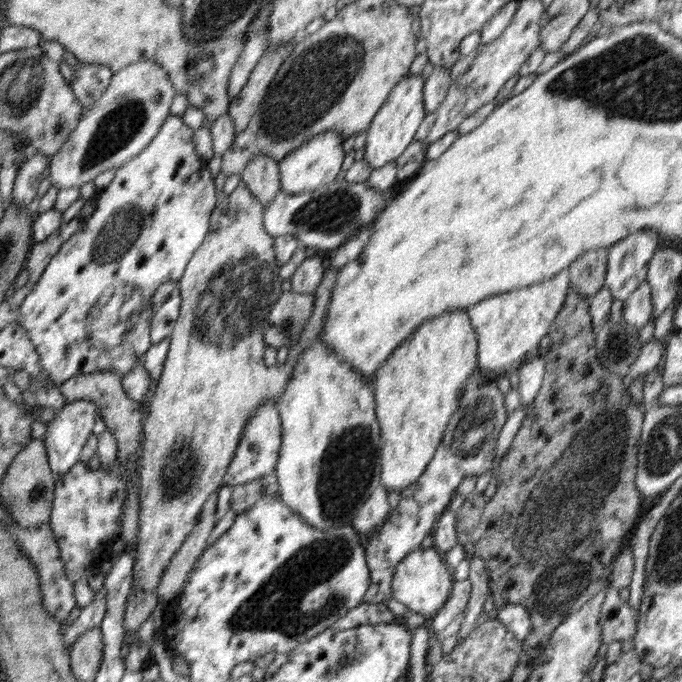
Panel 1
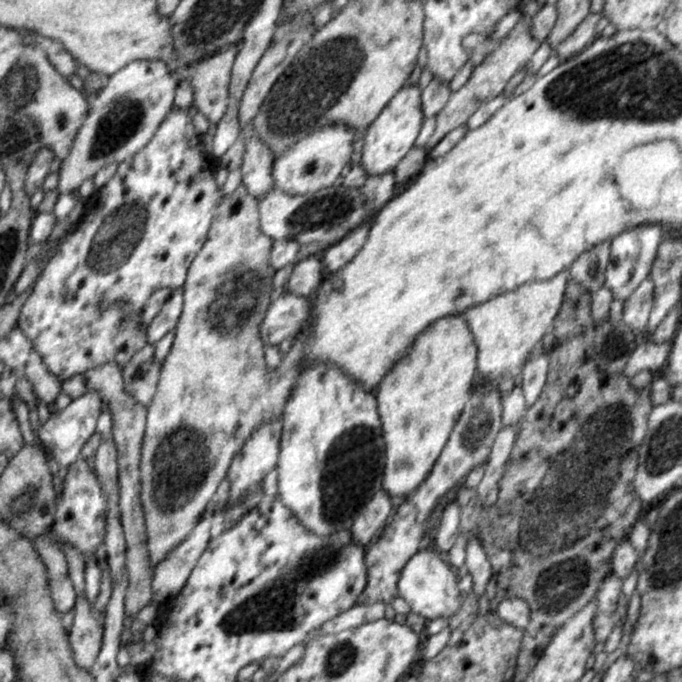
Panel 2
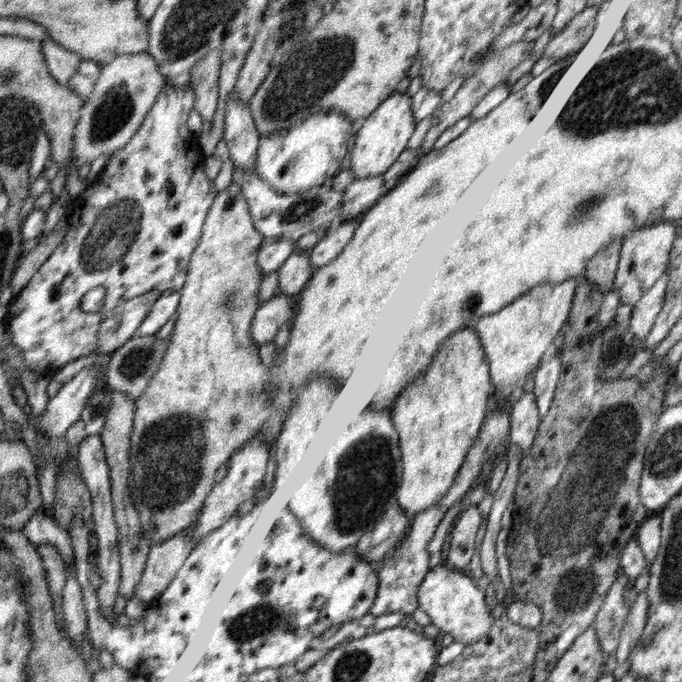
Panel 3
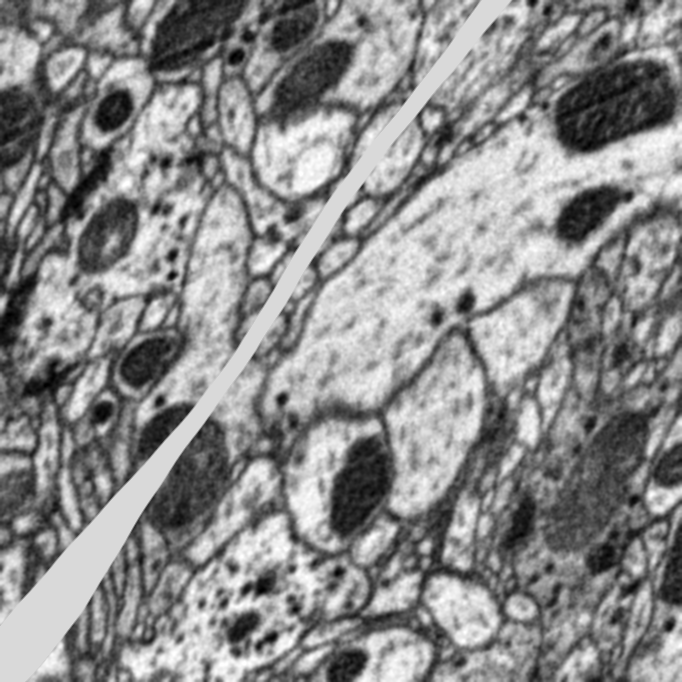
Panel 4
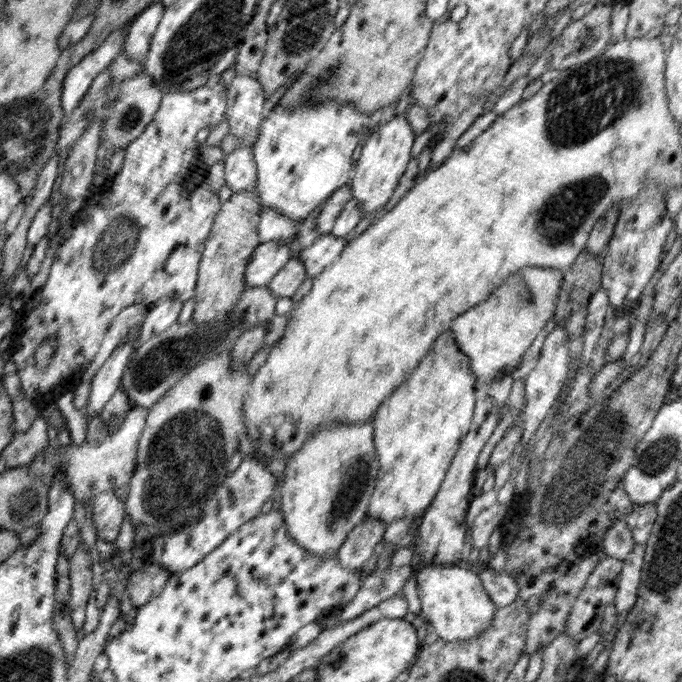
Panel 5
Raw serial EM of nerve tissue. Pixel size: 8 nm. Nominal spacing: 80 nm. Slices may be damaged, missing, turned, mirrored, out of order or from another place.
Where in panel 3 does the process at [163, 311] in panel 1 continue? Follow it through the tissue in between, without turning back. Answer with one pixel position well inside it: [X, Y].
[167, 306]

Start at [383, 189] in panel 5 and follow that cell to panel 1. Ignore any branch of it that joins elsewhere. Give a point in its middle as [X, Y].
[396, 124]

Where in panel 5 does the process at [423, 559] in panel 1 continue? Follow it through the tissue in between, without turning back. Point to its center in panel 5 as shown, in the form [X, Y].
[453, 599]

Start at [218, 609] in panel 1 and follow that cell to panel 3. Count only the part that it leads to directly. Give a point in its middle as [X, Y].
[260, 597]

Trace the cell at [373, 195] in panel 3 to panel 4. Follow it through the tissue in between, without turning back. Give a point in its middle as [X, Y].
[358, 218]

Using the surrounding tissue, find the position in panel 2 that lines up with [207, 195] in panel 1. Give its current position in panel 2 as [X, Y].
[207, 195]

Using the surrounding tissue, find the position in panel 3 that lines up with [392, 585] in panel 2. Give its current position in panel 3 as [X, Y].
[407, 595]

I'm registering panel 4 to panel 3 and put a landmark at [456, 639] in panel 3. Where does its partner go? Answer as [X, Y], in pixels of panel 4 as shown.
[457, 640]

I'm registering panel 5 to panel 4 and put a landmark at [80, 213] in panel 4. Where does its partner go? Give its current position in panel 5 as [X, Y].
[90, 220]

